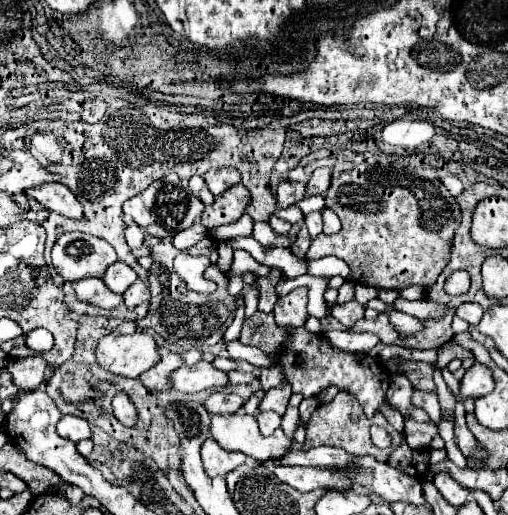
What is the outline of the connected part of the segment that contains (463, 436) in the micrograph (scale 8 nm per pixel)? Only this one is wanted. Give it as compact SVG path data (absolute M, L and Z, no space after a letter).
M458 401L456 403L456 443L460 447L460 451L464 453L466 459L478 459L478 461L486 461L486 451L482 449L482 445L476 441L476 437L468 431L466 427L466 419L464 419L464 405Z

